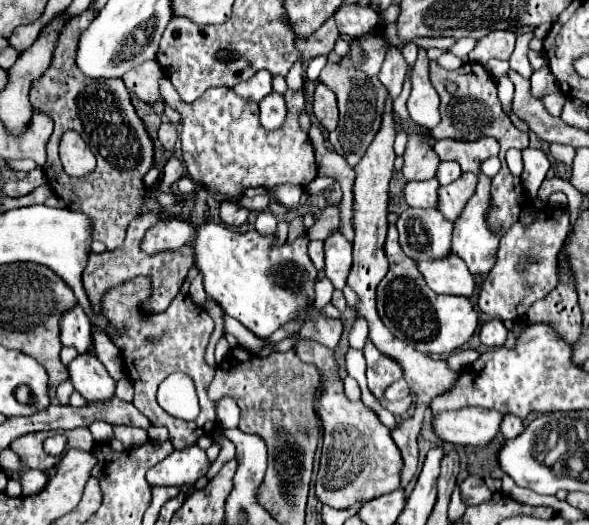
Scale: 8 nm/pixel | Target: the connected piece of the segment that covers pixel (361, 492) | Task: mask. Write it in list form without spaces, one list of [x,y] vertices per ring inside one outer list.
[[[294,333],[292,337],[296,339],[294,351],[298,353],[300,361],[316,365],[324,379],[324,393],[318,401],[318,411],[324,423],[324,447],[316,477],[318,501],[334,509],[348,509],[352,505],[364,505],[366,501],[398,489],[400,469],[404,461],[396,443],[390,437],[390,429],[364,403],[348,401],[338,377],[332,349],[316,341],[306,343],[298,333]]]

